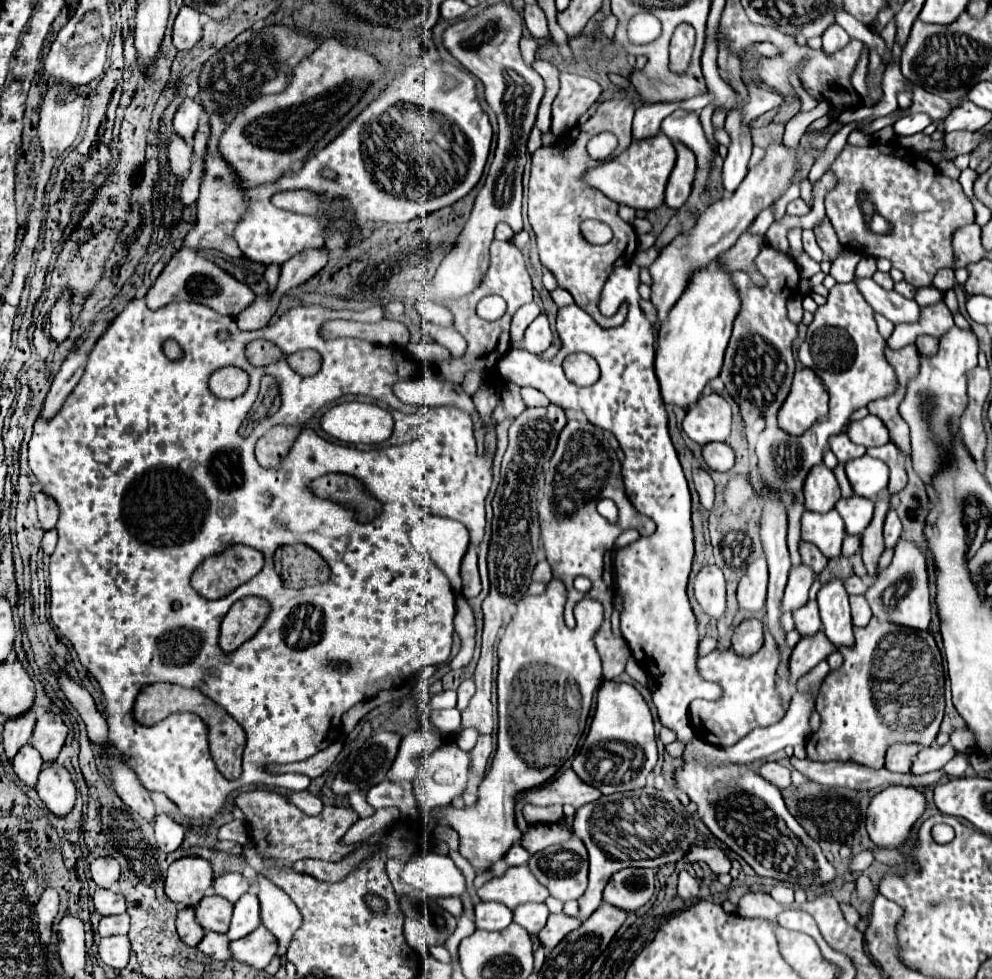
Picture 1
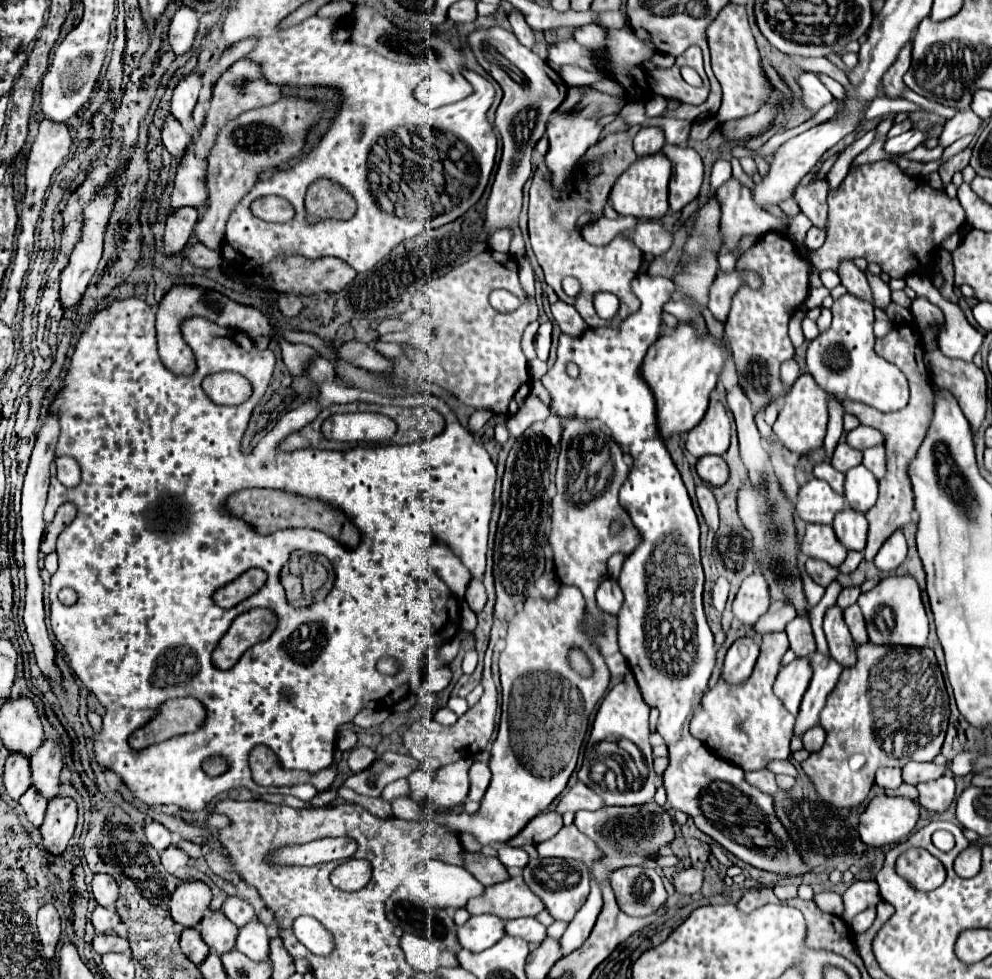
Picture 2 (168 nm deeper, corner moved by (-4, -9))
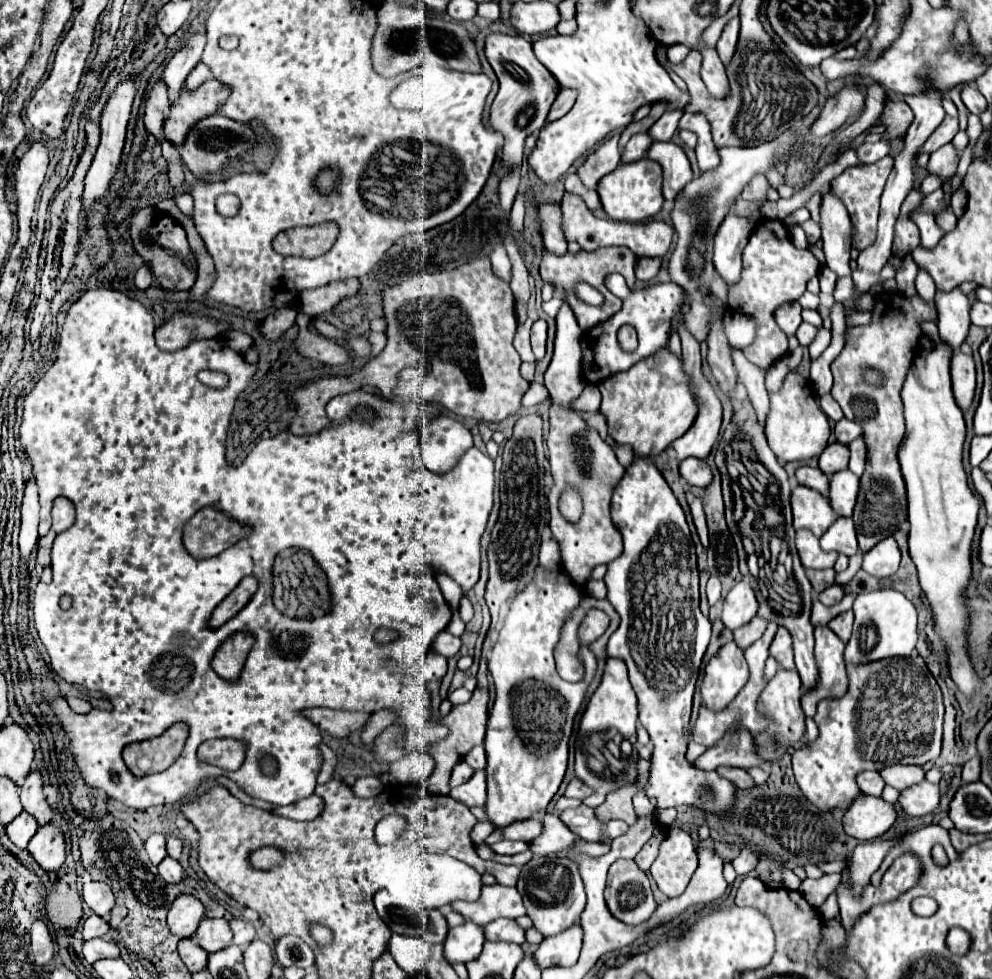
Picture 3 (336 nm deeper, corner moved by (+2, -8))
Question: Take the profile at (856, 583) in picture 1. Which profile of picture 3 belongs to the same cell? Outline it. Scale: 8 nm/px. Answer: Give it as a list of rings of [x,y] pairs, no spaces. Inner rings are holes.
[[[833,584],[833,586],[829,586],[827,590],[823,590],[821,594],[819,594],[819,600],[825,604],[825,606],[833,606],[833,604],[837,604],[837,602],[841,602],[841,598],[845,596],[845,592],[843,592],[843,586],[837,586],[837,584]]]

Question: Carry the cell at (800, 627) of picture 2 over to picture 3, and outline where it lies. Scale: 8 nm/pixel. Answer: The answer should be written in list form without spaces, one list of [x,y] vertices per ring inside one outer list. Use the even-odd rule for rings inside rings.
[[[779,626],[769,652],[783,668],[787,668],[787,670],[795,668],[795,662],[793,662],[793,638],[791,638],[791,632],[787,628]]]

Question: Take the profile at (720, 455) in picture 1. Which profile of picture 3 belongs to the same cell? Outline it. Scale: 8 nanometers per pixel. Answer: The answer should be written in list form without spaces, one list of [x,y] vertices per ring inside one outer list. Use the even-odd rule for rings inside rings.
[[[699,458],[683,460],[681,466],[679,466],[679,474],[689,486],[697,486],[697,488],[709,486],[711,478],[713,478],[709,464],[705,460],[699,460]]]

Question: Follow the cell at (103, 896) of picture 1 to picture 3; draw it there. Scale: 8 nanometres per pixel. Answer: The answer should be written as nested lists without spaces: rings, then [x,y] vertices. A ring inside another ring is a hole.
[[[91,914],[85,920],[85,924],[83,924],[83,938],[85,940],[89,940],[89,938],[101,938],[107,932],[109,932],[109,924],[101,916],[97,916],[97,914]]]

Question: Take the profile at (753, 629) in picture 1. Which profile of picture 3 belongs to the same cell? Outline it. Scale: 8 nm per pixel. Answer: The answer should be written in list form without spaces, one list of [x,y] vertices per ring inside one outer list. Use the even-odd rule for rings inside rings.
[[[729,642],[709,660],[705,666],[705,678],[701,684],[703,704],[711,710],[723,710],[747,684],[749,670],[743,650]]]

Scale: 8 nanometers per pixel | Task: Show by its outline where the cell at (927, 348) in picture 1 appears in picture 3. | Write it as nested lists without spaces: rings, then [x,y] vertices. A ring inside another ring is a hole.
[[[955,350],[951,358],[951,382],[957,406],[967,412],[975,398],[975,362],[973,356],[965,356]]]

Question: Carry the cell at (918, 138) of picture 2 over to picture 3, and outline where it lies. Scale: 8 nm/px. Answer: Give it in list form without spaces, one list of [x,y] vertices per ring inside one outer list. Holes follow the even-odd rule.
[[[879,140],[875,144],[861,144],[857,148],[857,154],[859,154],[859,160],[865,162],[865,164],[873,164],[877,160],[881,160],[883,156],[887,156],[891,150],[891,142],[889,140]]]

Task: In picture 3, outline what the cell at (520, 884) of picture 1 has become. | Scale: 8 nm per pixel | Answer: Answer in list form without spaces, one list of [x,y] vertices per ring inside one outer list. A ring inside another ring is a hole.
[[[503,884],[483,886],[481,898],[475,902],[451,902],[451,908],[459,912],[465,920],[473,920],[479,926],[487,926],[489,922],[505,916],[519,918],[525,914],[523,900],[519,898],[517,888],[509,888]]]

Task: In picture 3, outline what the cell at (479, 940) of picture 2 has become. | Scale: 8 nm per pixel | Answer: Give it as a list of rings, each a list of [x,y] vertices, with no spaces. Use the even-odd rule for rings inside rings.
[[[467,920],[461,926],[449,928],[445,940],[445,958],[449,962],[469,962],[481,954],[485,942],[485,932],[479,924]]]

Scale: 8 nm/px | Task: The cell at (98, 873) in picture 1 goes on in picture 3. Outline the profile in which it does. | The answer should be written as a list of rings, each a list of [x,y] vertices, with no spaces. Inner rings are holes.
[[[95,880],[83,884],[83,900],[97,916],[109,914],[115,904],[115,896],[111,888],[105,882],[95,882]]]

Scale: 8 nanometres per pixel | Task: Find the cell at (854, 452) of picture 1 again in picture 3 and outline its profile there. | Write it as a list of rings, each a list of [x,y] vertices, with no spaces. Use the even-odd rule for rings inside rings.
[[[839,442],[829,444],[823,450],[823,454],[819,456],[819,468],[827,476],[831,476],[831,474],[847,468],[847,458],[849,458],[849,448],[845,444],[839,444]]]

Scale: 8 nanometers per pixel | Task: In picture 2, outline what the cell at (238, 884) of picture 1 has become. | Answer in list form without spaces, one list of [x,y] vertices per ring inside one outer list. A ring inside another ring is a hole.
[[[227,897],[227,901],[223,903],[223,913],[225,917],[235,923],[239,929],[245,927],[249,921],[255,921],[257,915],[255,915],[255,909],[243,901],[243,899],[237,899],[237,897]]]

